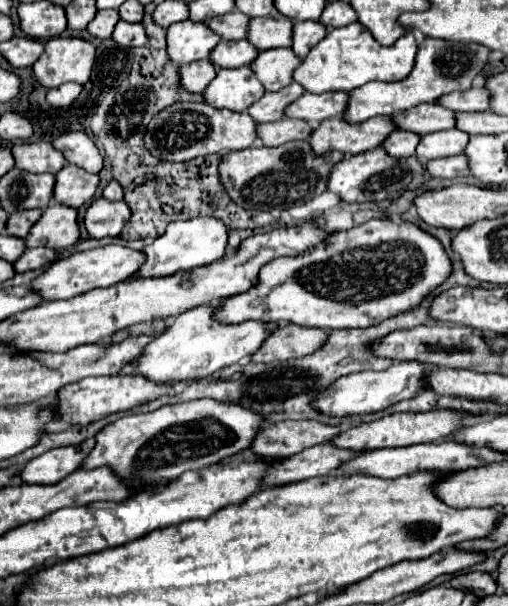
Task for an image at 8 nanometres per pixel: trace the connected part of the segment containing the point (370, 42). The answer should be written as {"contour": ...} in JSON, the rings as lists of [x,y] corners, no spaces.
{"contour":[[[354,22],[350,26],[330,30],[326,38],[320,40],[310,50],[308,58],[302,60],[298,70],[294,70],[294,80],[302,84],[306,92],[314,92],[314,94],[332,92],[332,90],[352,92],[354,88],[360,88],[372,80],[398,82],[412,72],[416,50],[418,46],[414,34],[402,36],[392,46],[382,46],[360,22]]]}

